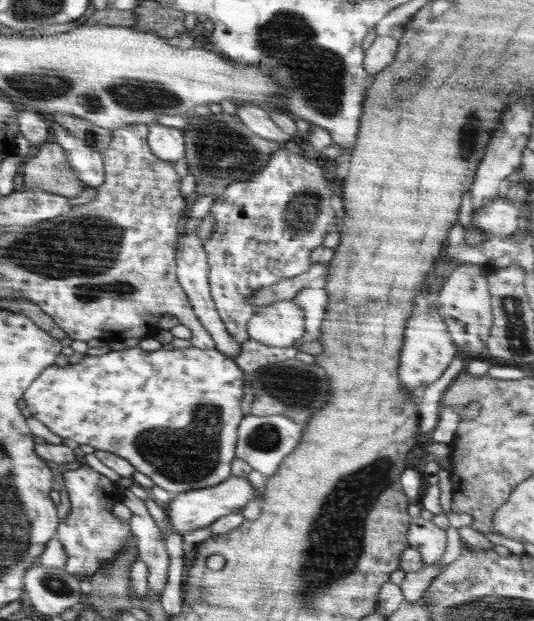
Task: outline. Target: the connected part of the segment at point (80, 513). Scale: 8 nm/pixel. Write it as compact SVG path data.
M79 456L75 461L80 463L80 467L63 473L71 511L63 519L62 525L59 525L56 538L65 548L67 555L64 570L75 575L81 583L88 583L99 567L115 561L115 557L125 549L127 541L131 539L132 531L128 522L111 513L115 503L121 503L128 491L117 487L116 483L111 483L106 476L93 470Z

